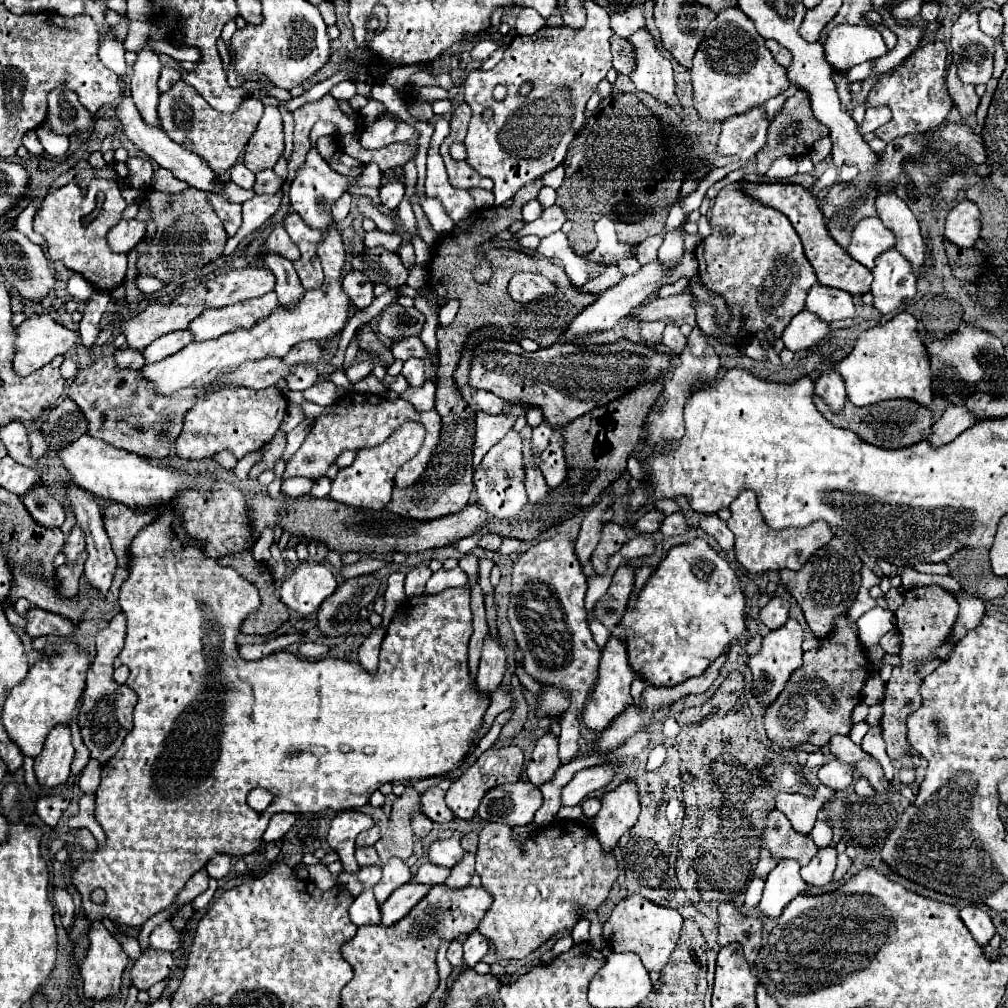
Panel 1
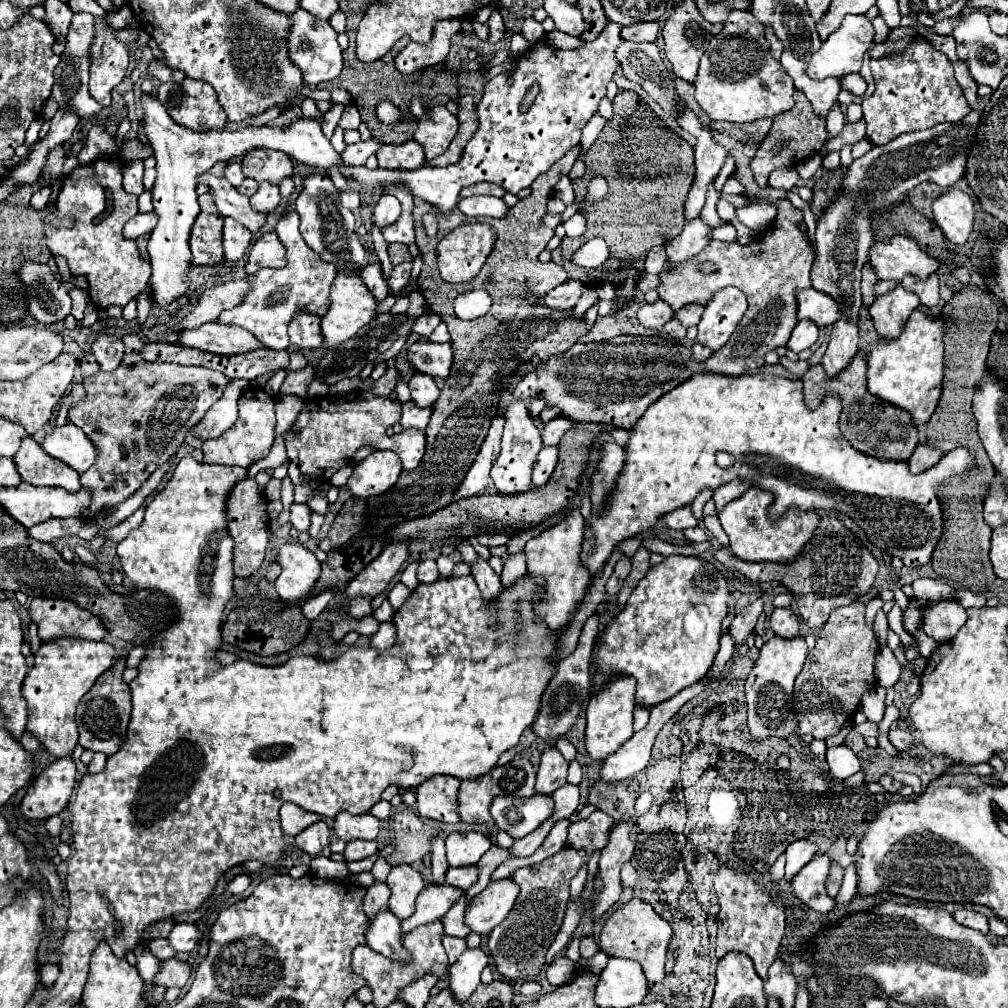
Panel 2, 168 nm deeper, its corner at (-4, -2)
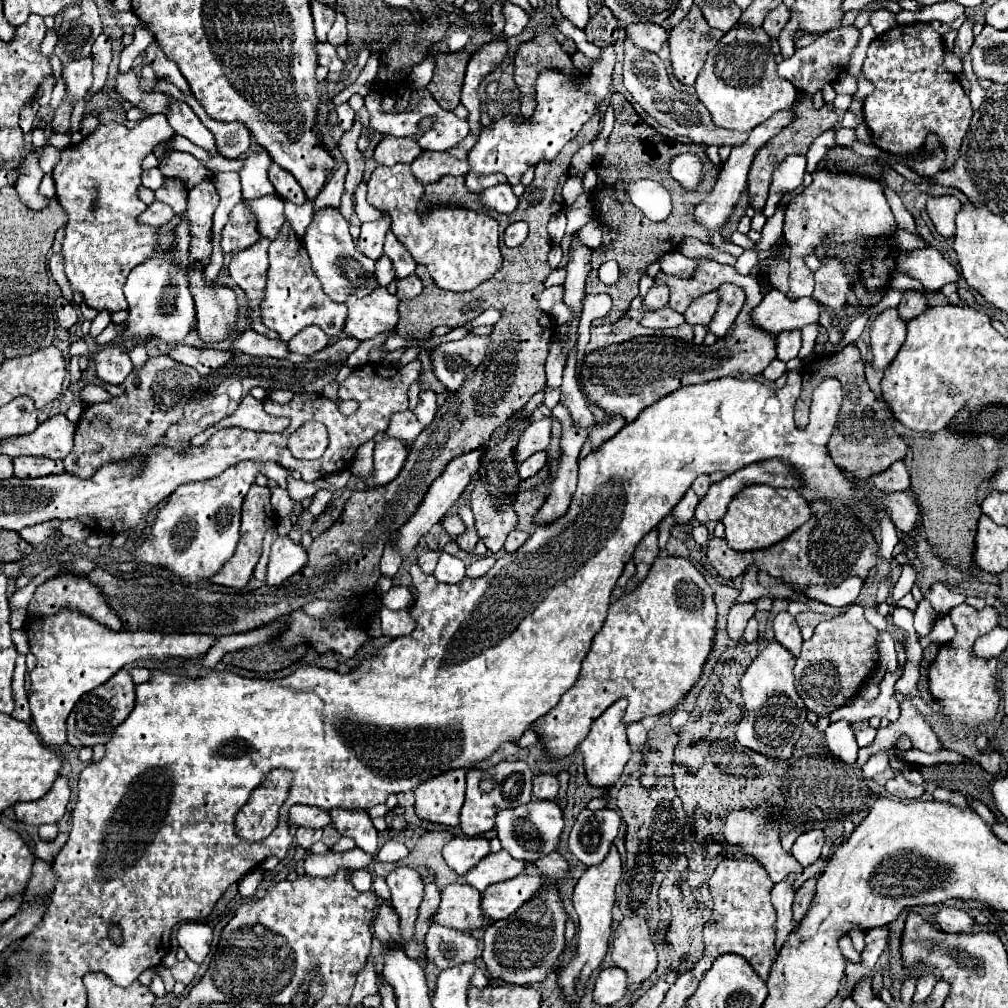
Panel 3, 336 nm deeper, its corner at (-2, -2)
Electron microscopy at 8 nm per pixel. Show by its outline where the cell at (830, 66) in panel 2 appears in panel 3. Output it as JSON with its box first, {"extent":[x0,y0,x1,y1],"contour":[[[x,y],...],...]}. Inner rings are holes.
{"extent":[778,25,860,93],"contour":[[[854,25],[826,31],[812,45],[796,49],[796,53],[790,59],[784,59],[778,65],[778,75],[788,79],[802,93],[818,93],[826,83],[834,81],[840,73],[844,73],[848,69],[850,55],[856,49],[858,41],[860,41],[860,31]]]}

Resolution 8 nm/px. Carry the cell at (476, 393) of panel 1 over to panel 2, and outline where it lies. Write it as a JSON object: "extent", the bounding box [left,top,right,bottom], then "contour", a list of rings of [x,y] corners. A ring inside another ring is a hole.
{"extent":[490,401,542,495],"contour":[[[522,401],[512,403],[508,407],[504,419],[506,419],[506,427],[504,427],[504,437],[502,437],[502,451],[490,471],[490,477],[492,477],[494,485],[498,487],[498,493],[510,495],[510,493],[522,493],[522,491],[532,489],[532,481],[530,481],[532,465],[534,465],[538,451],[542,449],[542,435]]]}

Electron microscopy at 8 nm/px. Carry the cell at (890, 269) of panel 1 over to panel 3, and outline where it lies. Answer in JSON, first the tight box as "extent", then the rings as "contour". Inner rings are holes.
{"extent":[870,309,906,371],"contour":[[[884,309],[870,325],[870,341],[872,341],[872,365],[880,371],[888,367],[902,347],[906,339],[906,321],[900,317],[898,309]]]}

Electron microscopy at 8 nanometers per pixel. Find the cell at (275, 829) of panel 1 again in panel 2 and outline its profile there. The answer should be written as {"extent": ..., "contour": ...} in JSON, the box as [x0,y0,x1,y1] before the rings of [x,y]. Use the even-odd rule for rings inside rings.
{"extent":[280,803,322,835],"contour":[[[282,803],[280,807],[280,821],[282,821],[282,831],[286,835],[298,835],[300,831],[304,831],[306,827],[310,827],[312,823],[320,821],[322,815],[318,813],[308,813],[304,809],[300,809],[294,803]]]}

